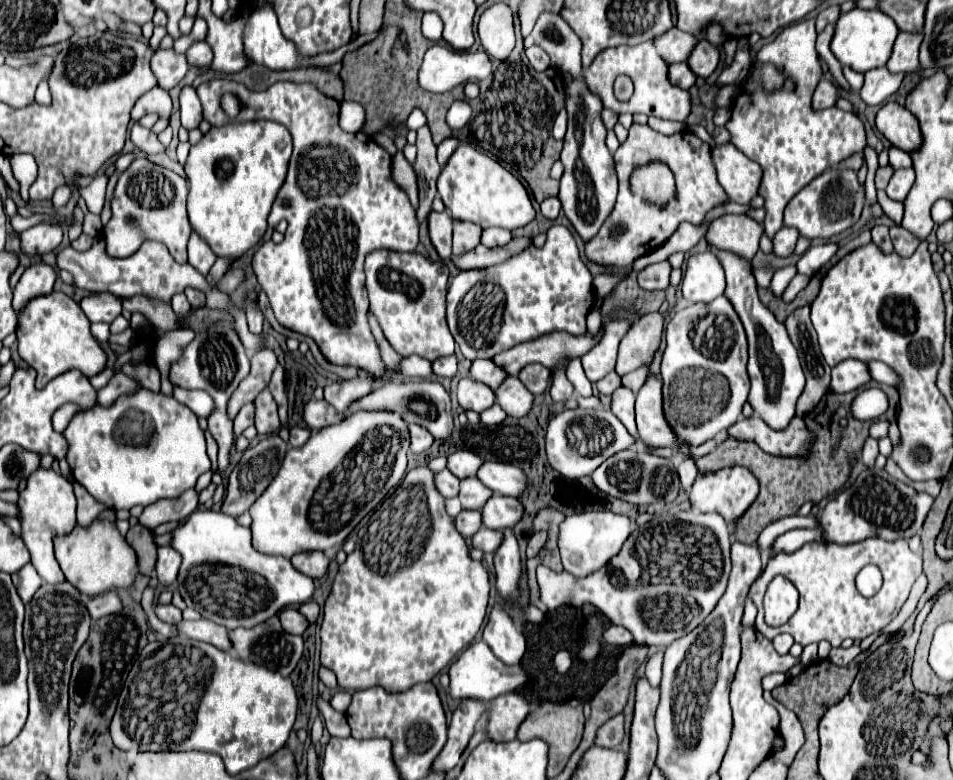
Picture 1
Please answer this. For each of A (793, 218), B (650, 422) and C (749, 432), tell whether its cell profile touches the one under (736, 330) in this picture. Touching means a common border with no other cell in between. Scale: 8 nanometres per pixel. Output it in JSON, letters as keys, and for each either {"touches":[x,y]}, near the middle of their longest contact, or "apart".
{"A":"apart","B":{"touches":[672,427]},"C":{"touches":[733,423]}}

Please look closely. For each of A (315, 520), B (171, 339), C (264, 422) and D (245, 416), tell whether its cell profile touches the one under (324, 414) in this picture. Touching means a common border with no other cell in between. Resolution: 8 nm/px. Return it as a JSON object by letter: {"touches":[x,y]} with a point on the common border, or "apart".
{"A":{"touches":[331,423]},"B":"apart","C":"apart","D":"apart"}

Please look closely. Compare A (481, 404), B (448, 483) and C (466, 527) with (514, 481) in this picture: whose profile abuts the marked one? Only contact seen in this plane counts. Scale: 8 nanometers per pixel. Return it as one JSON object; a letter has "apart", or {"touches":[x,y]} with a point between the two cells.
{"A":"apart","B":"apart","C":"apart"}

